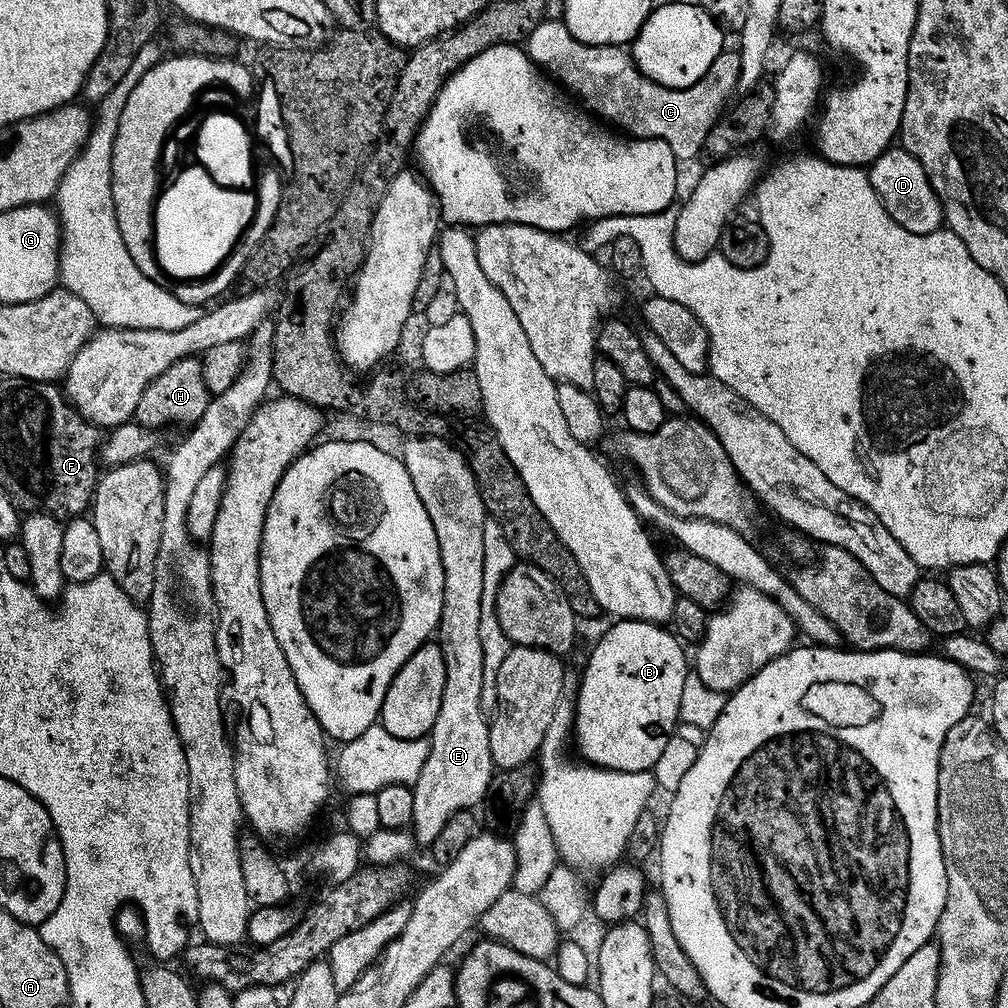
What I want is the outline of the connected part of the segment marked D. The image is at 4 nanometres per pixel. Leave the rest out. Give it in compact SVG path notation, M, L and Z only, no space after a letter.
M899 146L887 148L867 169L867 174L877 198L882 201L884 210L894 222L898 222L902 228L910 230L916 236L930 236L941 231L944 207L940 204L938 194L934 194L934 186L930 186L926 170L922 170L914 154Z

